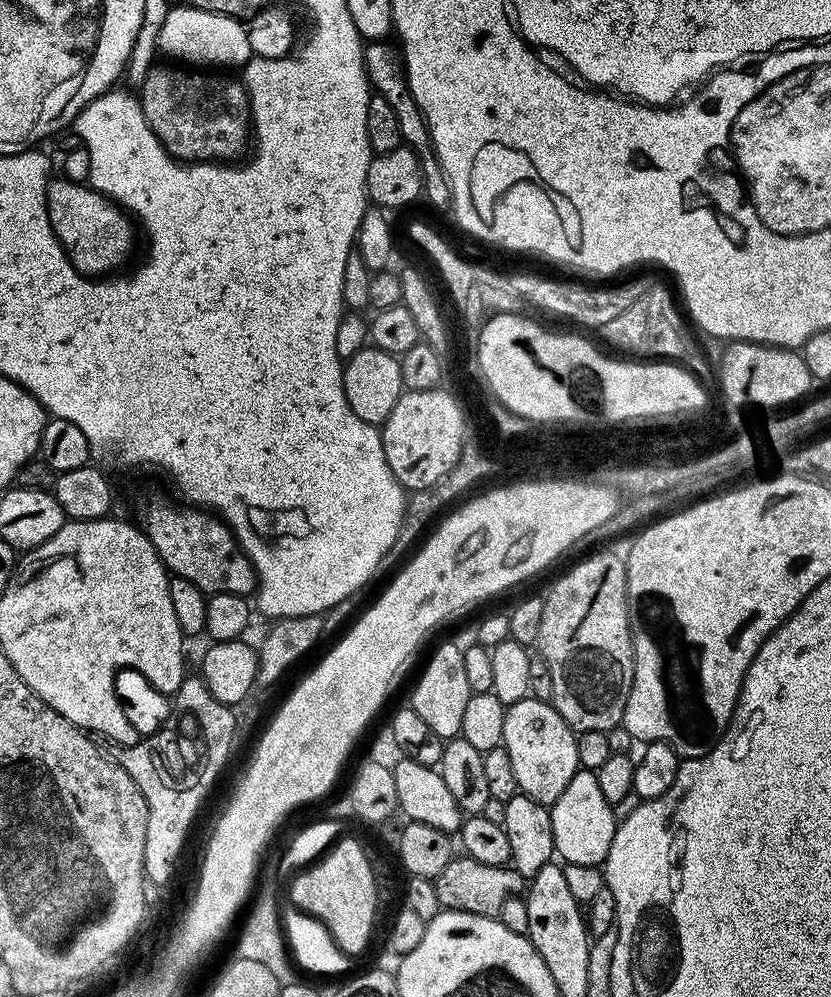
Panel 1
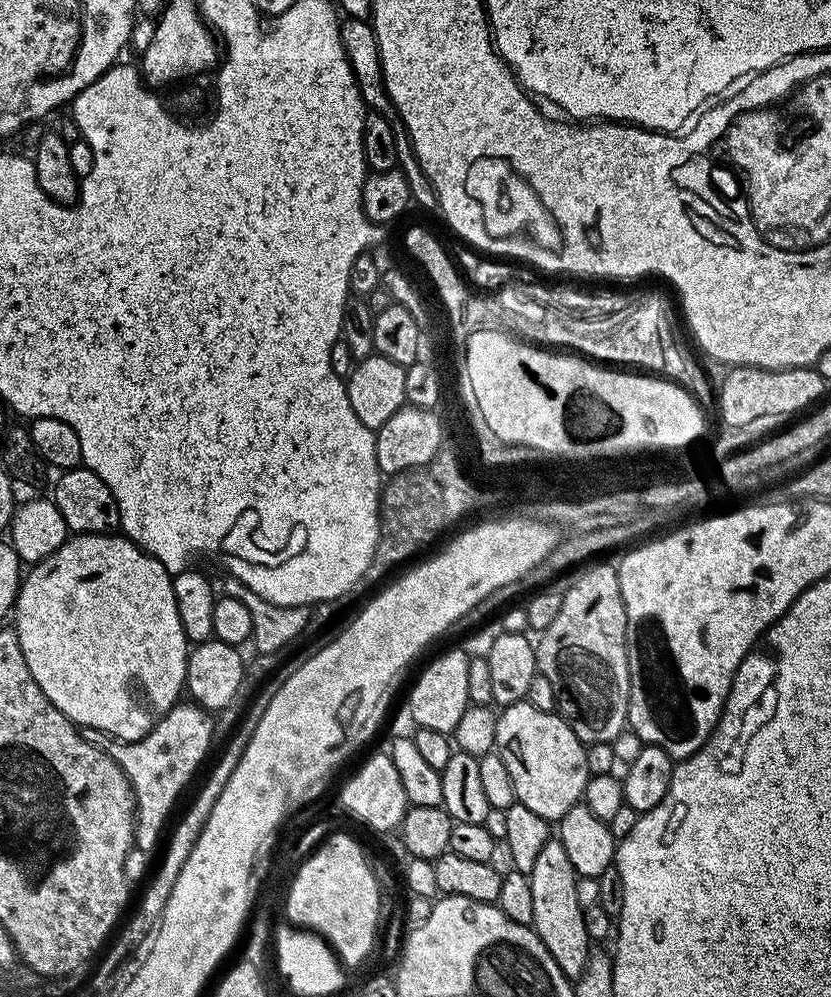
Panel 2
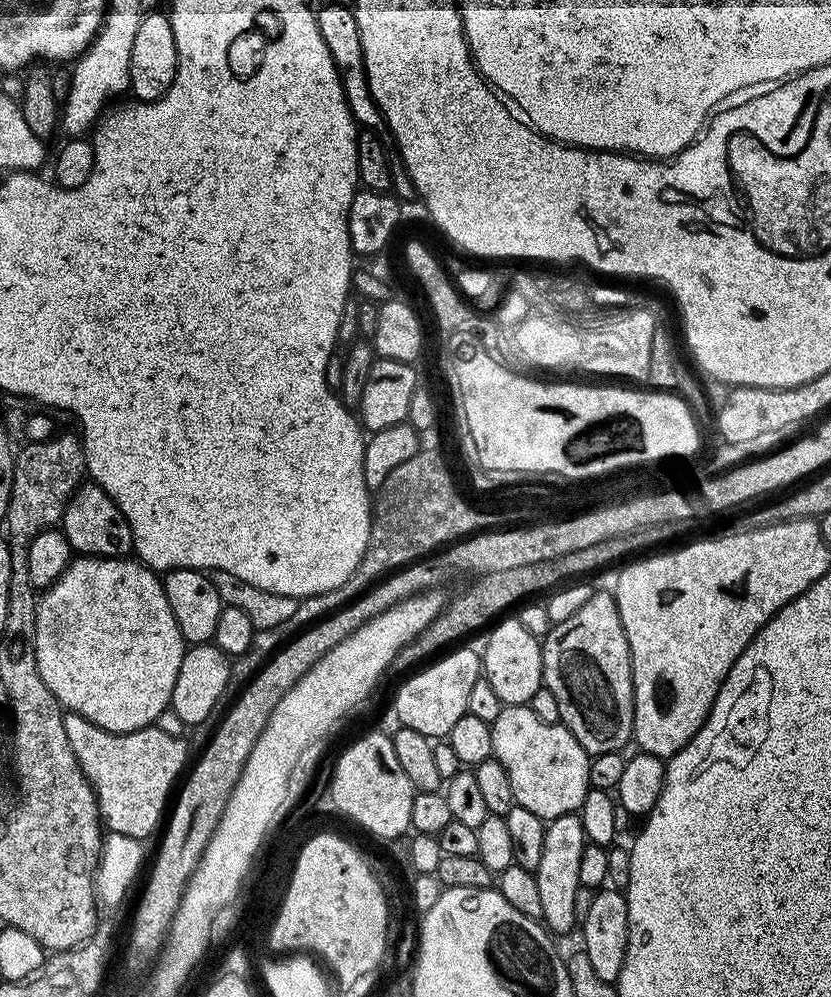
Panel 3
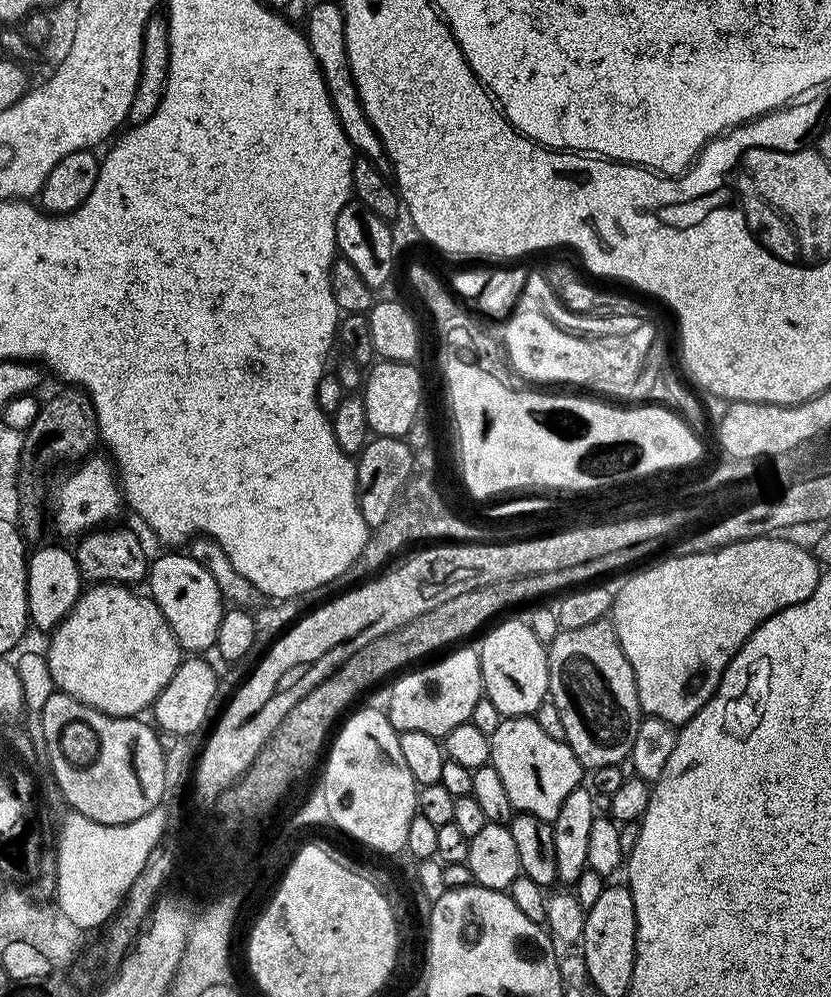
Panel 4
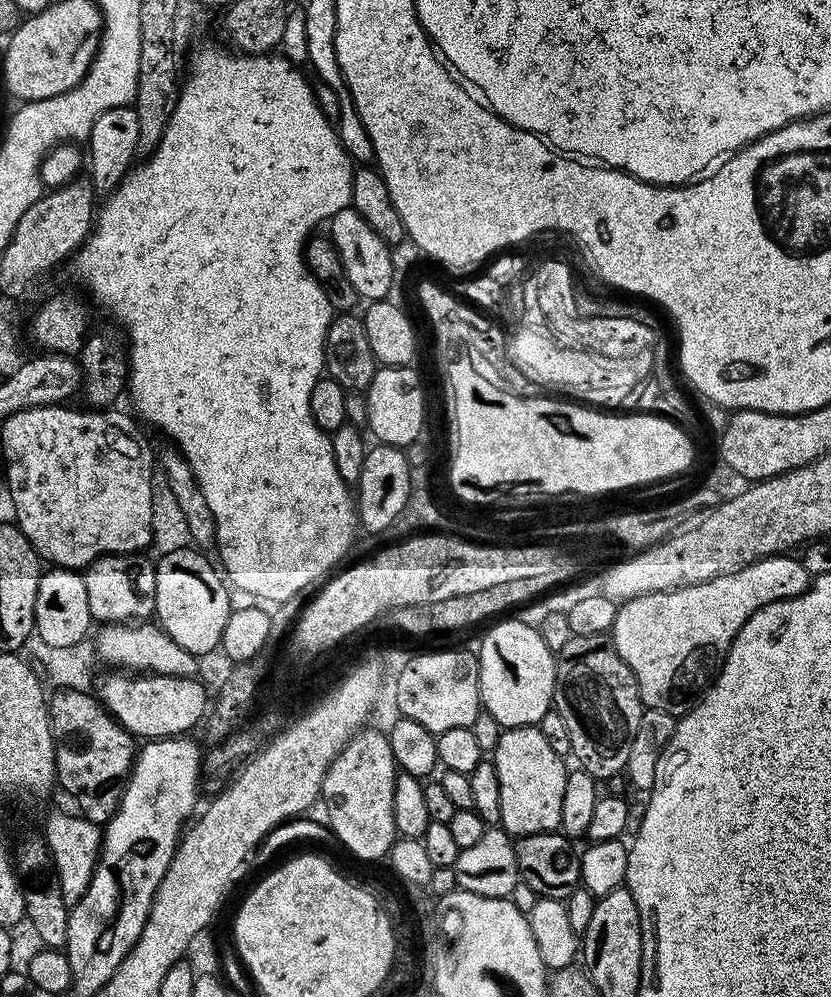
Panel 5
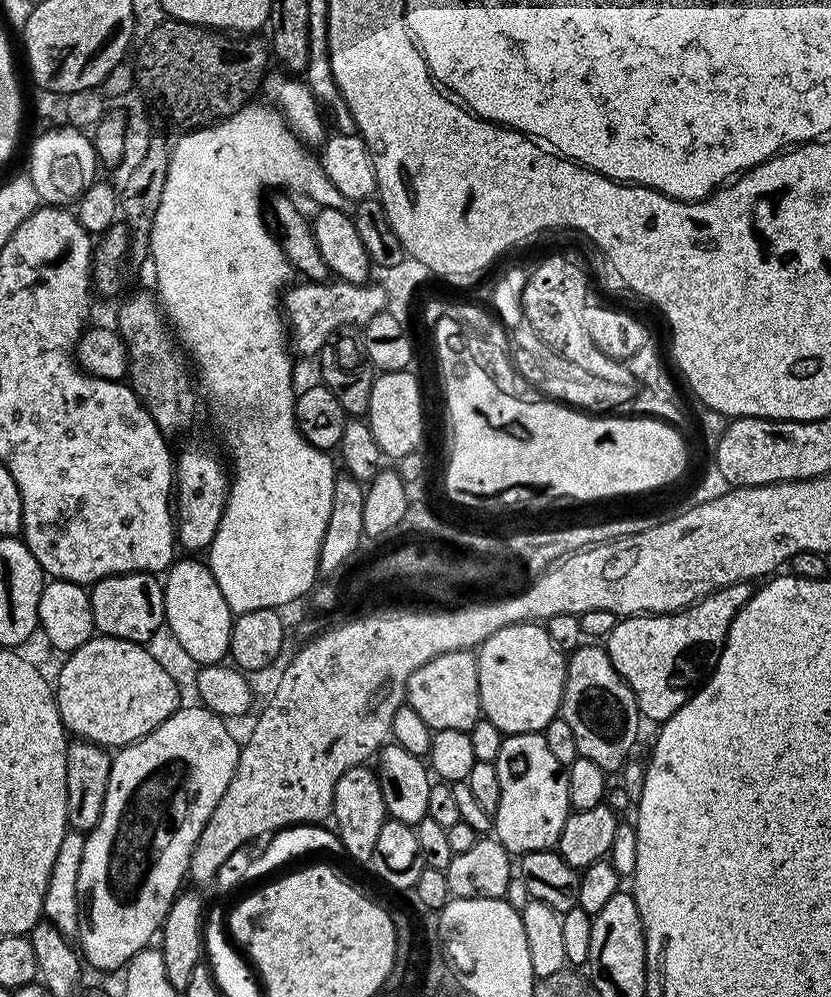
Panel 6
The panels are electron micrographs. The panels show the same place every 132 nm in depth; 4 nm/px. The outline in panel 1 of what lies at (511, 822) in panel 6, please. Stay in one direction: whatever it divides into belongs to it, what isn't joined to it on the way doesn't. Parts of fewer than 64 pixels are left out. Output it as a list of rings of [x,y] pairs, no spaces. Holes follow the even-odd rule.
[[[529,698],[509,704],[507,709],[502,747],[506,750],[506,754],[510,754],[510,766],[514,770],[514,778],[518,778],[520,792],[534,798],[534,802],[551,806],[558,798],[558,794],[566,790],[570,778],[574,778],[574,774],[580,768],[576,745],[577,733],[561,718],[558,710],[553,708],[549,701]]]

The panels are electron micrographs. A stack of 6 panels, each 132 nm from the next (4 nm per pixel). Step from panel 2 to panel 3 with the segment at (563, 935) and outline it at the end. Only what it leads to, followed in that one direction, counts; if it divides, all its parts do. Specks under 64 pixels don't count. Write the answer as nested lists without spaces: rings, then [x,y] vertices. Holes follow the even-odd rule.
[[[579,815],[559,816],[547,821],[542,838],[542,859],[538,861],[535,872],[538,882],[538,899],[542,902],[543,925],[549,933],[568,932],[577,927],[578,917],[574,902],[578,899],[581,882],[578,870],[582,863],[582,854],[586,847],[584,831]]]

